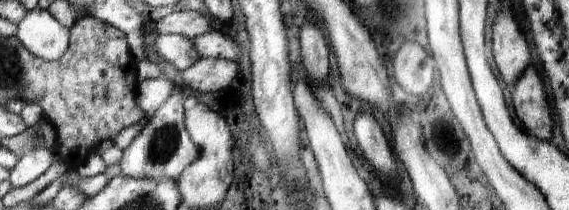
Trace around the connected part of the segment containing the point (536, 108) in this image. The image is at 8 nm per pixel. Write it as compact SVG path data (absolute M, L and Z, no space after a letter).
M533 65L528 66L516 83L511 88L515 115L519 123L526 126L534 137L548 131L546 139L550 139L552 133L552 111L550 102L546 97L546 89L538 73L534 71Z

